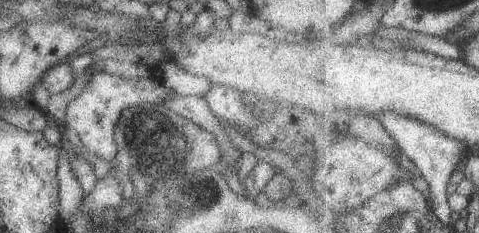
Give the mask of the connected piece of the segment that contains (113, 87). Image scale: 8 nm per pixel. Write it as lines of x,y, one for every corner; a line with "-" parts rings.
96,72
89,76
89,80
82,89
80,95
66,106
64,124
66,128
77,132
80,143
85,150
93,152
97,157
114,162
116,156
116,144
114,130
119,113
129,107
143,103
161,104
167,97
173,94
163,87
157,76
153,79
140,78
134,81
125,81
112,74

